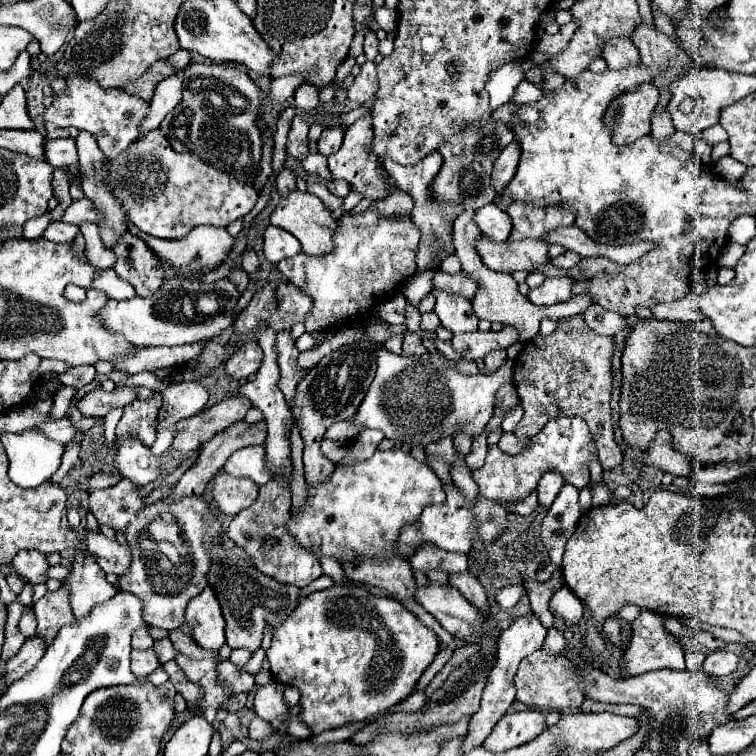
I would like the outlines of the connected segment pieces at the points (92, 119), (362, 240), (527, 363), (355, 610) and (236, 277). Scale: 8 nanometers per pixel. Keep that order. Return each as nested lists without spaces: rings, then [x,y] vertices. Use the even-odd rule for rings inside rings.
[[[70,77],[66,79],[66,91],[56,93],[56,101],[46,109],[44,119],[56,127],[72,125],[76,129],[86,129],[98,139],[98,147],[110,159],[122,153],[122,149],[126,149],[126,145],[138,137],[140,123],[146,117],[148,107],[148,101],[134,97],[122,89],[102,89],[96,85],[96,81],[90,81],[86,77]]]
[[[364,211],[358,215],[344,213],[334,239],[336,247],[332,253],[310,257],[300,253],[300,241],[292,233],[274,225],[268,225],[264,231],[266,259],[270,263],[280,261],[278,269],[286,275],[286,279],[298,285],[304,293],[310,293],[314,299],[314,309],[304,321],[308,333],[334,325],[354,323],[358,317],[364,317],[372,305],[376,307],[380,301],[384,301],[386,295],[394,295],[392,291],[398,289],[416,271],[420,233],[410,219],[378,217],[374,211]]]
[[[582,315],[558,321],[558,327],[548,337],[530,339],[514,361],[514,385],[518,389],[524,417],[516,425],[514,435],[518,439],[534,437],[550,419],[560,415],[582,417],[590,433],[594,433],[598,457],[602,469],[614,469],[622,463],[622,449],[614,441],[612,429],[612,357],[614,337],[594,333]]]
[[[332,585],[328,589],[322,589],[322,591],[314,591],[310,593],[308,597],[304,597],[296,611],[282,623],[282,627],[278,627],[274,631],[274,639],[272,639],[272,647],[266,651],[266,657],[270,661],[270,671],[274,675],[274,679],[278,683],[286,683],[290,681],[290,685],[298,687],[302,697],[300,697],[300,705],[302,705],[302,721],[312,729],[314,735],[322,733],[322,731],[328,731],[328,729],[336,729],[336,727],[342,727],[346,723],[352,723],[352,721],[364,721],[376,713],[382,713],[394,705],[398,705],[400,701],[404,701],[416,687],[420,675],[430,667],[430,663],[434,661],[438,653],[438,637],[432,629],[428,629],[420,619],[416,619],[408,609],[402,607],[402,603],[398,603],[396,599],[390,599],[390,597],[372,597],[366,589],[362,587],[346,587],[346,585]]]
[[[234,269],[234,271],[230,271],[228,279],[230,279],[230,281],[232,281],[240,291],[244,291],[244,289],[246,289],[246,285],[248,285],[248,281],[250,281],[248,273],[246,273],[246,271],[242,271],[242,269]]]

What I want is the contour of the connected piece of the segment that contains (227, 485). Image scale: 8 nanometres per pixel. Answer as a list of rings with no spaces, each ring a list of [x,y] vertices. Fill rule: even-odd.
[[[218,471],[214,477],[214,501],[218,509],[226,515],[236,515],[250,507],[258,497],[258,485],[246,477],[230,477]]]

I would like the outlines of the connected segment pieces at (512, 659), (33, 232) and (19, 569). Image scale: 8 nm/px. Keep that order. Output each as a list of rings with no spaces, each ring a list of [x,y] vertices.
[[[528,613],[524,617],[518,617],[510,623],[508,629],[504,629],[500,633],[500,639],[498,639],[498,655],[496,655],[496,665],[494,669],[490,671],[488,675],[488,683],[482,691],[482,701],[480,701],[480,709],[470,717],[470,723],[468,723],[468,733],[464,737],[464,743],[462,743],[462,753],[478,747],[484,743],[484,739],[490,735],[490,731],[494,729],[494,725],[500,721],[500,717],[508,711],[508,707],[514,703],[514,671],[518,669],[518,663],[528,657],[530,653],[538,651],[542,647],[546,639],[546,627],[540,623],[540,619],[534,615],[534,613]]]
[[[50,213],[42,215],[42,217],[34,217],[30,221],[26,221],[24,225],[24,239],[34,239],[34,237],[42,237],[42,233],[46,231],[46,227],[52,223]]]
[[[18,551],[12,559],[12,567],[18,573],[18,577],[26,579],[28,583],[44,583],[48,561],[38,551]]]

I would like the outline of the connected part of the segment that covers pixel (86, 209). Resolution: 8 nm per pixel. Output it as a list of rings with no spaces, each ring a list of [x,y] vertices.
[[[80,199],[80,201],[74,201],[66,213],[64,213],[64,221],[66,223],[74,223],[74,225],[82,225],[86,221],[90,223],[102,223],[102,215],[98,213],[96,205],[90,201],[90,199]]]

